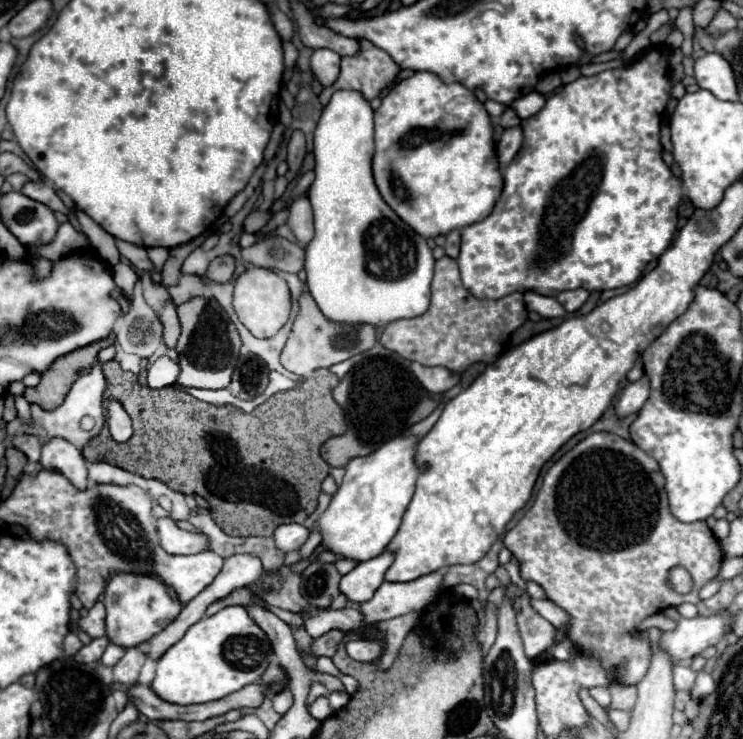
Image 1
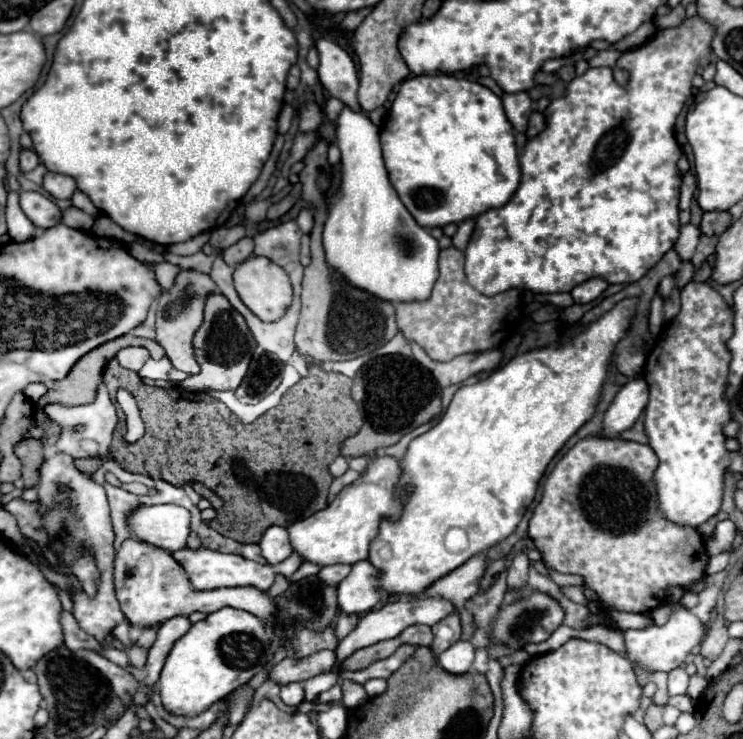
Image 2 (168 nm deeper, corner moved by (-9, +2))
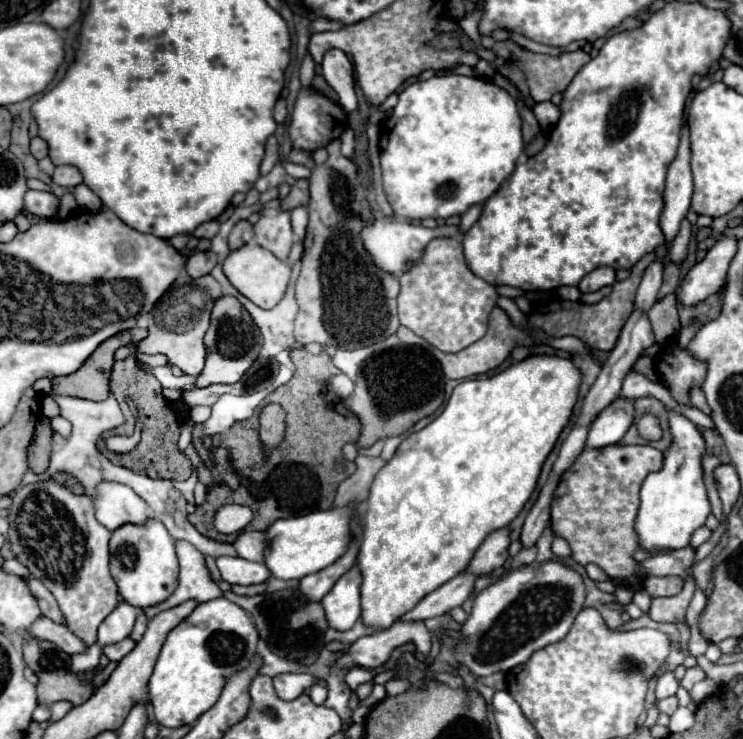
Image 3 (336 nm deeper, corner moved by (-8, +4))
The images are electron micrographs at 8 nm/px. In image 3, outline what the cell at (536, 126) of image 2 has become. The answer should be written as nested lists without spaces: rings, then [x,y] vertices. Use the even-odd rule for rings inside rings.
[[[551,101],[537,103],[537,105],[533,107],[533,113],[535,113],[535,117],[537,117],[537,121],[539,121],[539,125],[541,125],[543,131],[551,129],[551,127],[557,125],[557,121],[561,119],[561,111],[559,111],[559,107],[553,105]]]

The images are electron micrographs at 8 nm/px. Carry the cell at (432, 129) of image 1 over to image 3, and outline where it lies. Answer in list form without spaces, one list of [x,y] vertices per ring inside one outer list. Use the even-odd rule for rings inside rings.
[[[441,75],[409,85],[381,135],[383,191],[393,211],[407,219],[439,219],[483,203],[513,173],[525,143],[515,99],[479,77]]]

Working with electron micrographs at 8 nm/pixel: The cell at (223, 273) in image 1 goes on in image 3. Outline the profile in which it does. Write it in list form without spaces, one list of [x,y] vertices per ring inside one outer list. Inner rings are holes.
[[[247,219],[237,221],[231,235],[229,235],[229,247],[237,249],[237,247],[245,245],[247,241],[251,241],[251,237],[253,237],[253,225]]]

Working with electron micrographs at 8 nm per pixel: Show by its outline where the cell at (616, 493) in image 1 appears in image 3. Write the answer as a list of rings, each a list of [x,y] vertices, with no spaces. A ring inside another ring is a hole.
[[[609,445],[603,449],[589,449],[581,451],[577,457],[577,463],[565,475],[561,477],[561,483],[557,485],[553,507],[551,507],[551,527],[555,535],[563,537],[573,553],[573,559],[581,565],[595,563],[605,569],[605,573],[615,581],[627,581],[627,583],[639,583],[639,571],[637,561],[633,559],[633,553],[637,551],[637,535],[633,535],[633,519],[637,517],[639,507],[639,489],[645,477],[653,471],[659,471],[663,467],[663,451],[649,447],[649,445]]]

